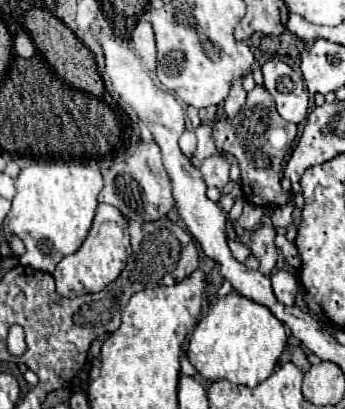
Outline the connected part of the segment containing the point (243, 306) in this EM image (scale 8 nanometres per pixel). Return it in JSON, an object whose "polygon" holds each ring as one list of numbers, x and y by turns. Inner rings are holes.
{"polygon":[[233,291,219,299,209,309,207,317,197,323,187,343,187,357,197,373,209,383,227,379,231,383,255,387,275,371,285,343,287,335,283,323,265,305,259,305]]}

